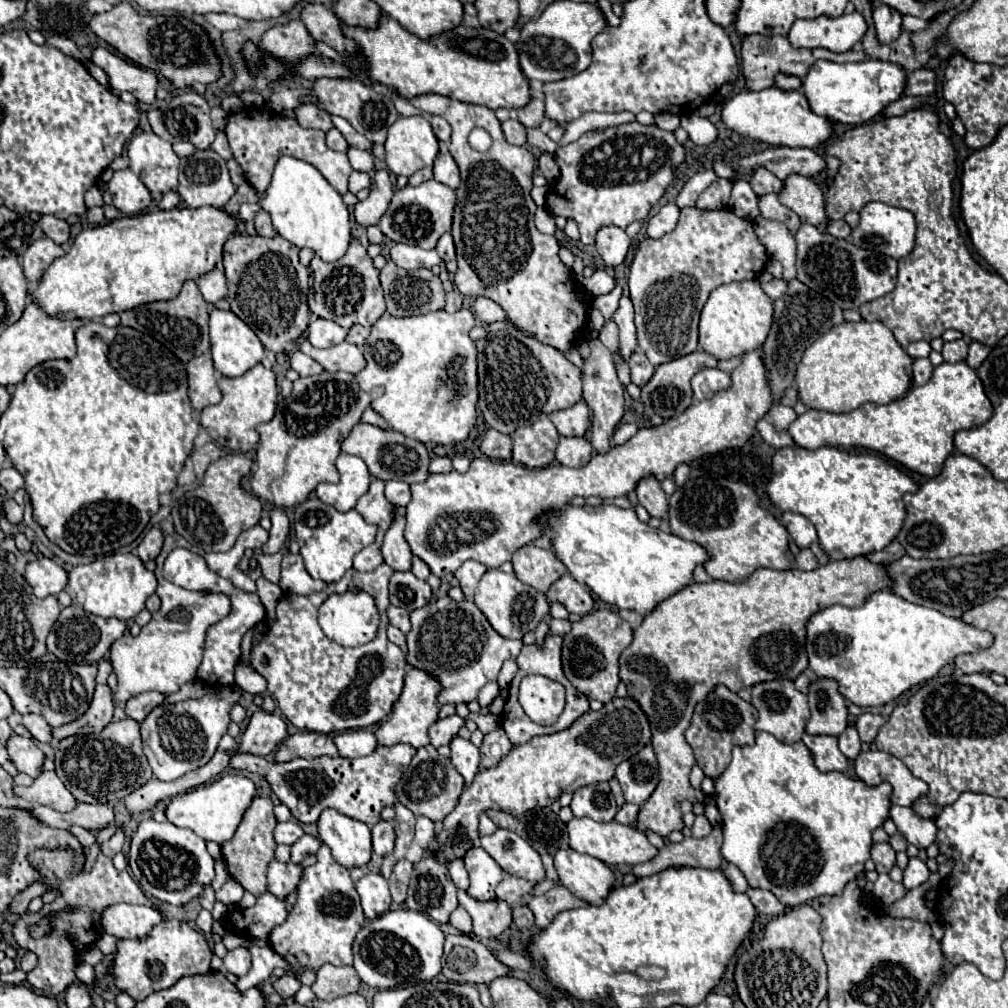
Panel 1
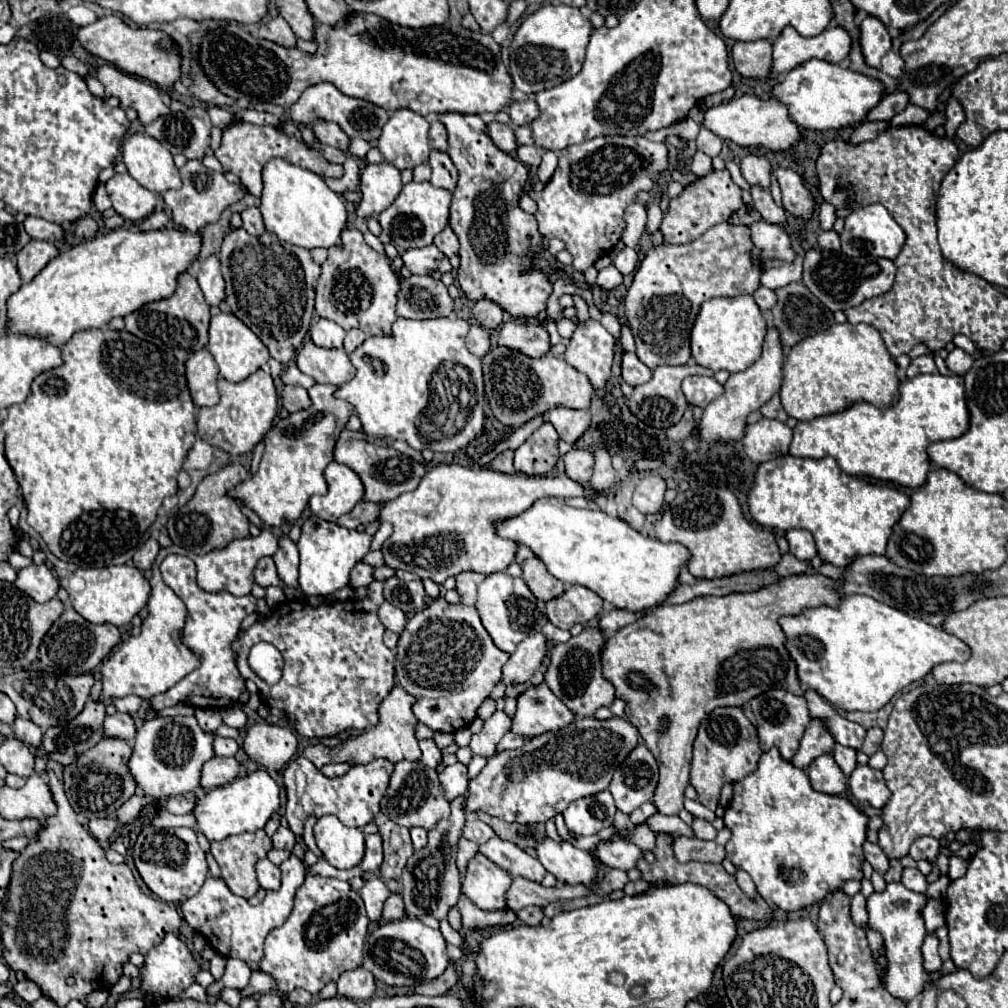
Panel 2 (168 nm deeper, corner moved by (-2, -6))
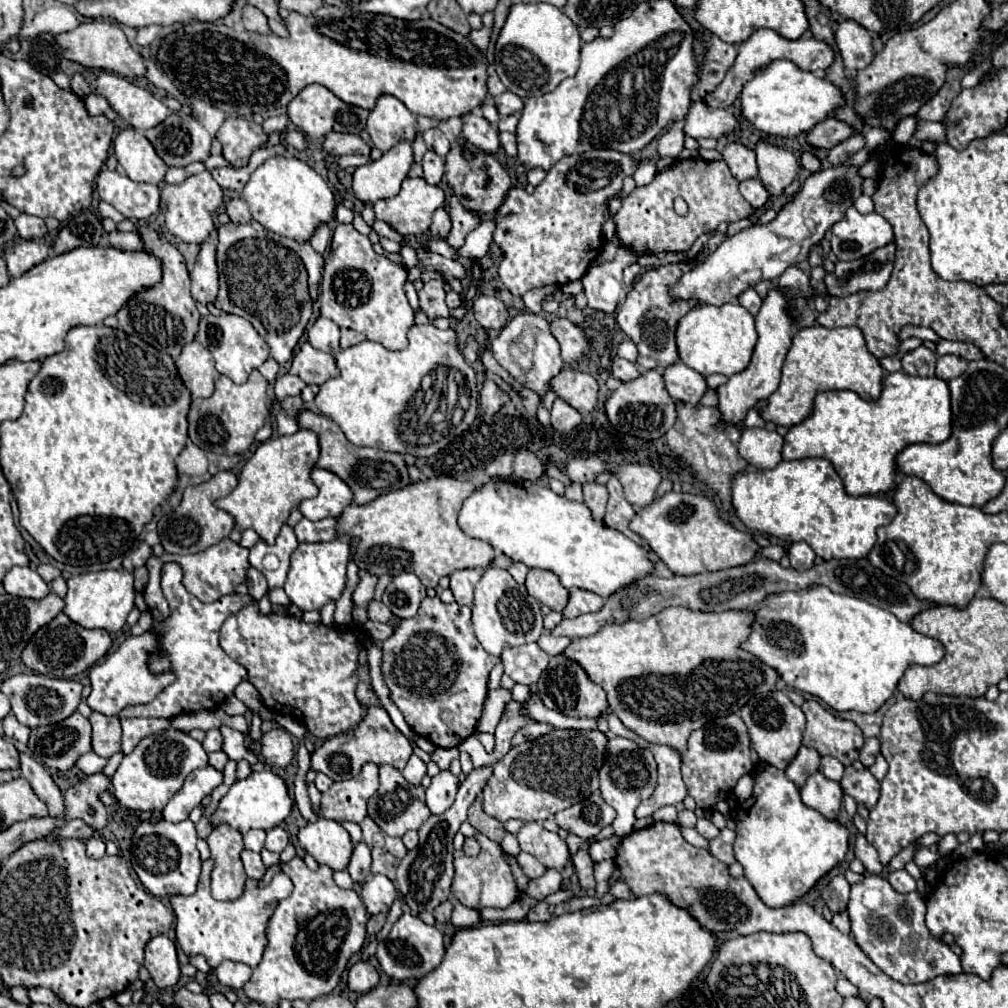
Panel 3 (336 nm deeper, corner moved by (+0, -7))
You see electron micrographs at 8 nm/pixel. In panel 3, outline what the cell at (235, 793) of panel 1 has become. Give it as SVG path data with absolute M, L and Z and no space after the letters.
M263 769L263 771L253 771L247 779L235 781L231 785L229 793L225 797L221 797L217 809L213 811L211 825L213 825L213 829L217 829L219 825L229 825L245 835L249 829L267 831L267 829L277 827L281 821L285 821L289 811L291 811L291 799L289 799L283 779L277 773L273 773L271 769Z

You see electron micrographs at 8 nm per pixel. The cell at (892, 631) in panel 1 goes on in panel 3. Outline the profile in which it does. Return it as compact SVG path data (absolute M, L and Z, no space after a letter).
M823 585L799 593L785 591L779 595L769 595L755 615L757 619L753 623L753 633L741 645L741 649L775 667L787 687L807 691L823 699L835 711L855 709L859 713L875 713L895 693L895 687L911 665L937 665L945 655L941 641L915 631L909 623L899 621L893 613L883 611L865 599L833 593Z

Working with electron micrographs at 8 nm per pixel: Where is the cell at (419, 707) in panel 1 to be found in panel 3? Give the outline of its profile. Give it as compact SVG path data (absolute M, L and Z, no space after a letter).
M373 705L367 709L363 721L351 733L329 737L315 753L311 753L311 767L319 773L329 775L333 781L345 781L345 779L355 777L357 771L361 769L361 765L367 761L373 761L375 765L389 763L397 769L403 769L405 763L409 761L411 753L413 753L411 743L407 741L407 737L403 733L397 731L397 727L389 719L389 713L385 711L385 707Z

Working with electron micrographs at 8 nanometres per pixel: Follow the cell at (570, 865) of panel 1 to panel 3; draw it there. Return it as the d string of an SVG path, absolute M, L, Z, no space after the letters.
M525 823L517 833L517 839L521 851L539 859L547 869L563 871L567 863L571 863L567 843L557 833L543 829L539 823Z

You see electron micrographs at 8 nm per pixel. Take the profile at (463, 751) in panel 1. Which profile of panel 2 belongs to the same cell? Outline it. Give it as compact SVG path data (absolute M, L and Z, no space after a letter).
M459 762L453 766L445 766L445 770L439 774L439 784L443 786L443 794L447 800L467 794L467 766Z

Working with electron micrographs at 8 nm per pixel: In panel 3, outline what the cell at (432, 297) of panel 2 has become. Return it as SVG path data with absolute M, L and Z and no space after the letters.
M431 279L431 281L427 281L423 285L421 291L417 291L419 307L427 315L429 321L451 315L451 309L445 303L445 289L443 289L443 285L445 283L439 281L439 279Z

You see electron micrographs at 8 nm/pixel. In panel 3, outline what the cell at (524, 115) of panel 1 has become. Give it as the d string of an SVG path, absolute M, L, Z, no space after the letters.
M505 91L503 95L497 95L495 97L495 105L497 105L497 109L499 109L499 113L503 117L523 111L523 99L519 95L511 93L511 91Z

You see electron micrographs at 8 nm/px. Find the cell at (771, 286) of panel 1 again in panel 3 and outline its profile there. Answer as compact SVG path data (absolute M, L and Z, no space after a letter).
M749 287L747 291L743 291L743 293L739 295L739 303L741 303L741 305L743 305L751 315L757 315L759 309L761 309L763 299L757 295L757 291L755 291L753 287Z

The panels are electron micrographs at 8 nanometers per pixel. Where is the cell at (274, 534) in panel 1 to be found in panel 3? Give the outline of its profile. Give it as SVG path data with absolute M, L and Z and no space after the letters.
M251 567L251 569L247 571L247 585L249 585L249 595L251 595L255 601L259 601L259 599L267 593L267 589L269 589L265 575L261 575L261 571L257 571L255 567Z

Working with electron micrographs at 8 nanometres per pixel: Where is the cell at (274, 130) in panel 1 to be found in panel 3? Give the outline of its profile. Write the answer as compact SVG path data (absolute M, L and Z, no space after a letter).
M231 117L219 127L217 139L223 145L223 157L229 161L229 167L241 169L247 165L251 153L263 147L269 137L261 125L243 117Z

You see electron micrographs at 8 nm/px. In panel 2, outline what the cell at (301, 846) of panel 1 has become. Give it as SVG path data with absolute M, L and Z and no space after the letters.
M297 856L285 860L279 866L279 870L281 870L281 888L269 890L265 900L259 906L249 906L245 898L231 894L221 878L207 876L207 882L203 884L199 894L181 902L183 920L195 932L199 932L213 946L213 950L223 958L239 958L247 964L257 964L263 958L263 942L267 934L275 926L281 926L287 920L293 908L293 896L305 880L305 864Z

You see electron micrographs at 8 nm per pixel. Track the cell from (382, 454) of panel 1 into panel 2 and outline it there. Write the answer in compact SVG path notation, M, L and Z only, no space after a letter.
M341 430L339 438L335 442L333 460L339 462L339 464L349 466L361 478L361 482L365 486L363 502L395 500L399 494L415 490L419 480L425 474L425 468L419 462L415 462L413 458L397 452L385 440L371 438L371 436L365 436L363 432L351 432L351 430Z

